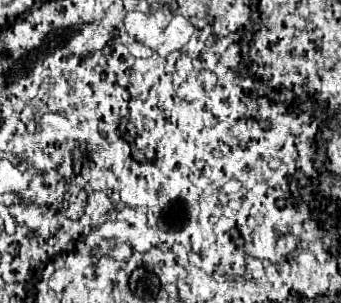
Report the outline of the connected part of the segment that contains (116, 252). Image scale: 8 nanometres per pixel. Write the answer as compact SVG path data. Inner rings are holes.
M120 240L119 243L112 247L109 251L109 256L118 259L118 260L123 260L126 261L128 260L132 255L132 249L130 244L128 243L127 240Z

